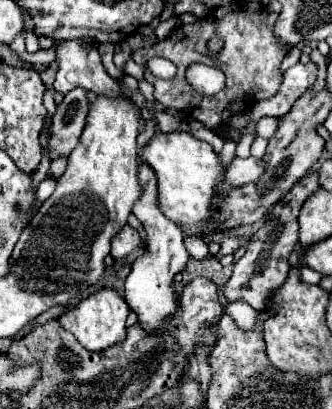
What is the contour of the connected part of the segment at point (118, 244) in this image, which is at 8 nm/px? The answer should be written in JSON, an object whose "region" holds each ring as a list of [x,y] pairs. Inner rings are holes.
{"region":[[[124,226],[120,230],[120,234],[116,234],[116,238],[112,240],[112,256],[116,260],[128,258],[132,254],[138,254],[140,250],[144,250],[144,240],[140,238],[138,230],[132,226]]]}

